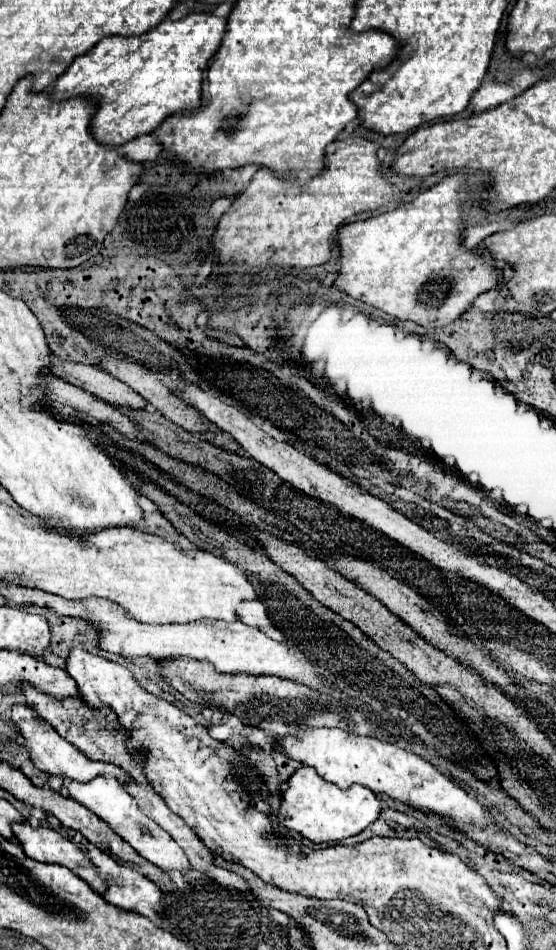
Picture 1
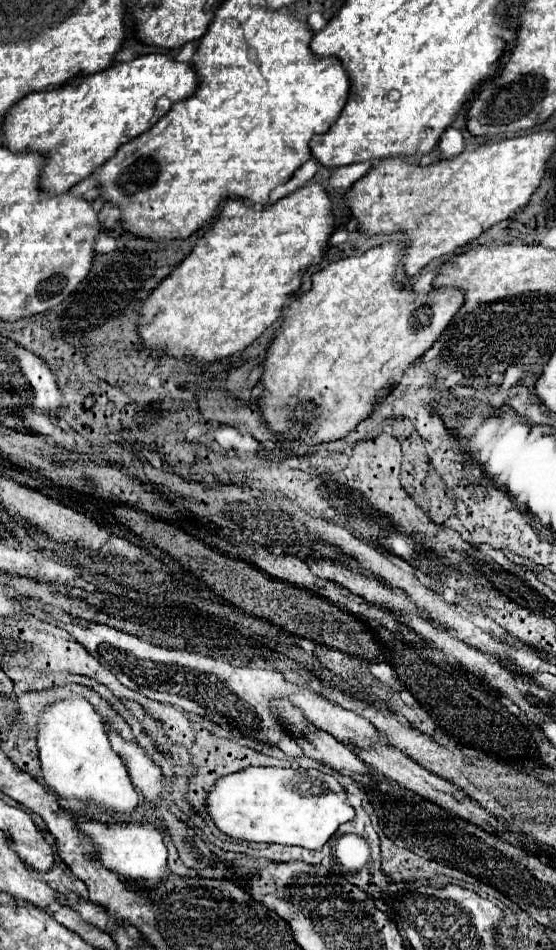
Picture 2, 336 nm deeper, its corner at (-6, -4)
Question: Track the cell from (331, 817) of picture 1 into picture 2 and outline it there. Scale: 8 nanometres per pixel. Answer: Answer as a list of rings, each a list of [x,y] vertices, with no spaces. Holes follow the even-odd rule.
[[[250,766],[246,770],[222,776],[216,780],[212,790],[206,794],[206,812],[214,820],[216,828],[238,840],[246,842],[272,842],[302,848],[320,848],[338,830],[340,824],[354,818],[354,808],[346,804],[346,790],[336,782],[334,776],[320,770],[294,770],[294,768],[264,768]]]

